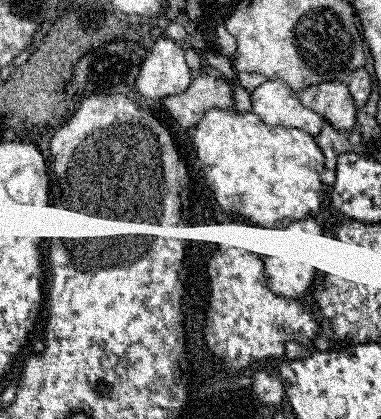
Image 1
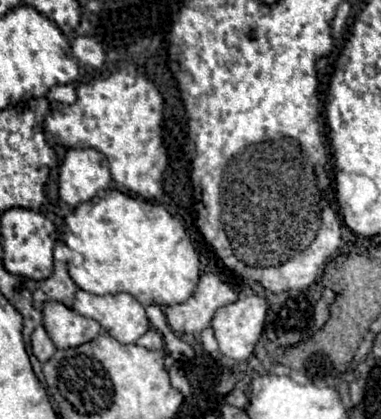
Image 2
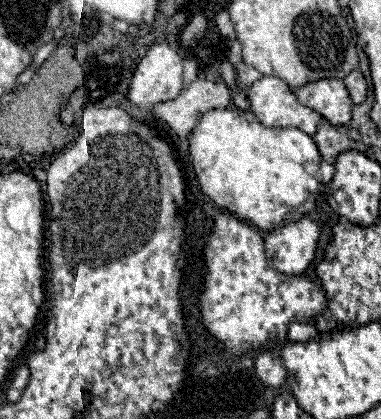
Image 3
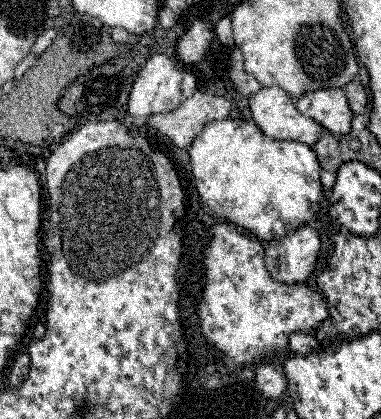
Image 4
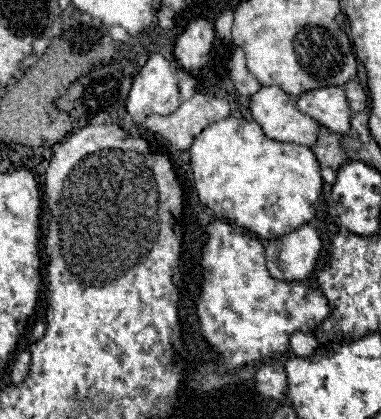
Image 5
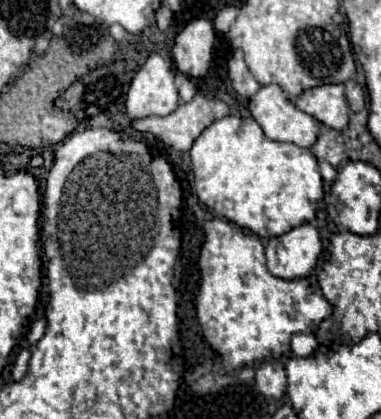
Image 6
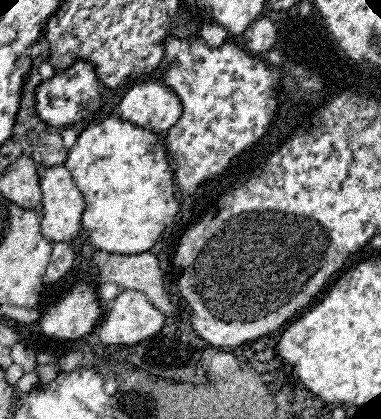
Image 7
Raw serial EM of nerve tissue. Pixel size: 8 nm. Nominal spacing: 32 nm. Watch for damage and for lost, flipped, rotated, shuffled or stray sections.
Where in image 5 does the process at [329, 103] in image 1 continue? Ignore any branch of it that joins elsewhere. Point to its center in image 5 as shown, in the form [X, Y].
[328, 105]

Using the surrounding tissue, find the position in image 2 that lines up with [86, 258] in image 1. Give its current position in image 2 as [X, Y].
[286, 154]

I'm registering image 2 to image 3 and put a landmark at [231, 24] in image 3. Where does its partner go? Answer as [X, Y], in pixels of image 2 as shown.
[175, 388]

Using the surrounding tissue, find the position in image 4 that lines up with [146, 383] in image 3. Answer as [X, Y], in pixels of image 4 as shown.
[146, 394]

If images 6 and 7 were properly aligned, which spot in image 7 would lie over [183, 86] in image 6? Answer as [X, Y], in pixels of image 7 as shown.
[105, 299]

